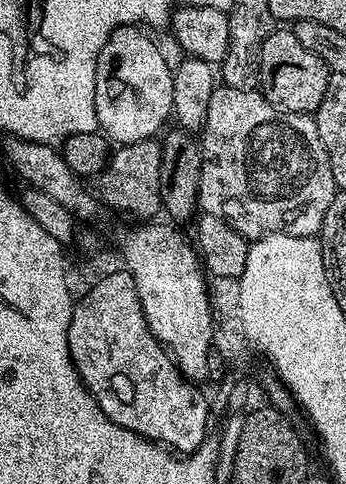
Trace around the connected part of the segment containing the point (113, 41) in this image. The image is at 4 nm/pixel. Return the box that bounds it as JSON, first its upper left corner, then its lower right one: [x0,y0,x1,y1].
[95,26,173,146]

